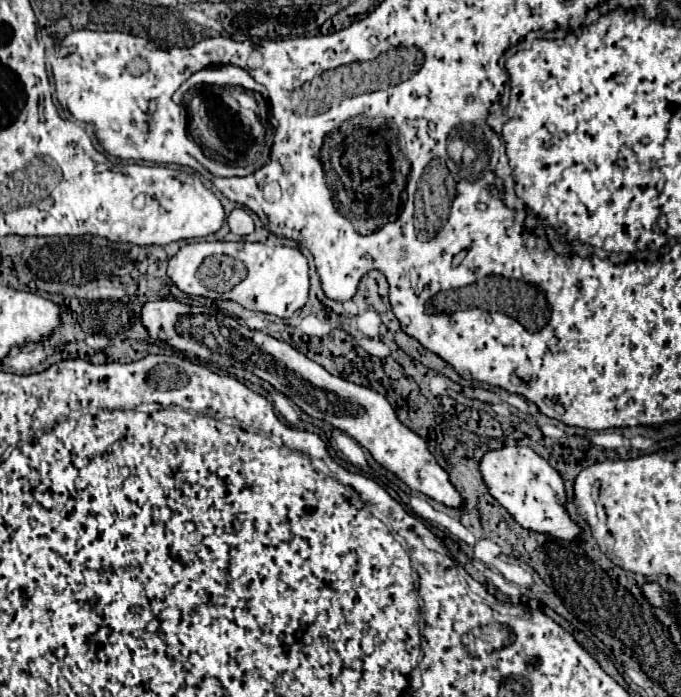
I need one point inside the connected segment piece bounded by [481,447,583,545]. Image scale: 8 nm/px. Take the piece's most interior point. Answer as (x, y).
(533, 492)

